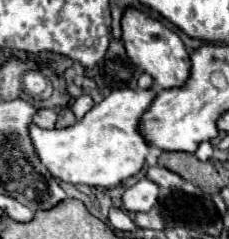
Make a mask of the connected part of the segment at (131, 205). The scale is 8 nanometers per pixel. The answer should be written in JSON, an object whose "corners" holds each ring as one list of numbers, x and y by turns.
{"corners":[[143,177,133,187,125,189,125,193,121,195,121,207,129,213,145,213,157,203,157,197,159,187,147,177]]}

